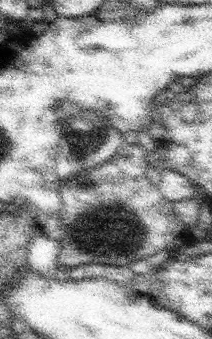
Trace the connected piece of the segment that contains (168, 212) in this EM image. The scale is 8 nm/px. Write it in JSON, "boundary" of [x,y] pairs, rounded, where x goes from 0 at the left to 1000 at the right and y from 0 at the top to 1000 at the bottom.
{"boundary":[[[656,419],[594,425],[495,487],[387,501],[340,528],[278,531],[292,617],[255,631],[231,664],[250,678],[307,673],[307,696],[264,690],[288,711],[278,782],[354,791],[382,779],[458,773],[491,782],[590,785],[703,761],[745,743],[788,737],[835,743],[854,726],[887,726],[915,714],[887,667],[830,634],[821,599],[755,569],[741,540],[703,519],[698,451]]]}

